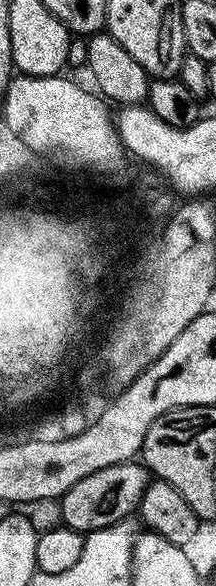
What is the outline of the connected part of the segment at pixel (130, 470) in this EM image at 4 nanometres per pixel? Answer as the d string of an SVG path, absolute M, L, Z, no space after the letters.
M131 461L120 465L108 465L108 469L100 469L96 473L88 473L72 489L68 489L61 497L61 522L73 529L89 533L111 527L114 523L129 520L137 512L140 501L144 497L144 489L152 481L152 476L141 462Z

